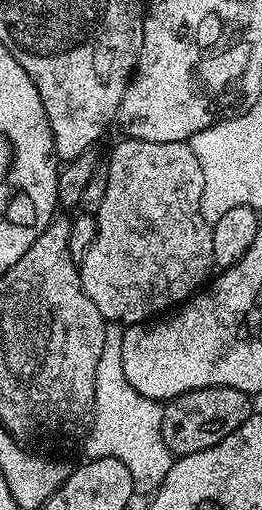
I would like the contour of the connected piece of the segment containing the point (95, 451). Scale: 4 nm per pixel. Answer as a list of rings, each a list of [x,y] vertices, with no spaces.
[[[109,323],[103,337],[103,354],[99,356],[99,366],[95,368],[95,405],[93,406],[93,424],[84,436],[86,460],[115,457],[115,461],[123,461],[127,465],[127,473],[131,473],[131,481],[138,492],[152,493],[159,485],[163,485],[163,477],[171,469],[175,458],[163,441],[163,406],[156,399],[143,397],[127,381],[127,373],[123,373],[123,327],[120,323]]]

